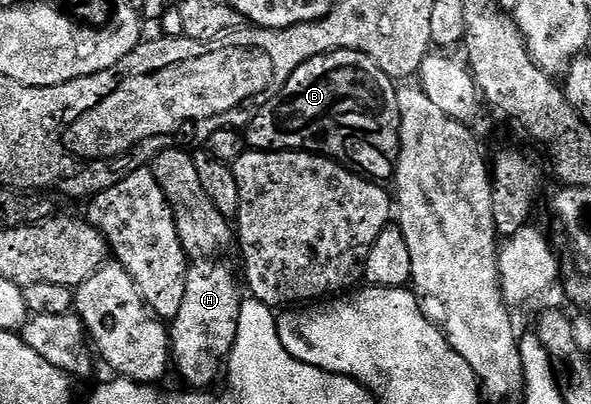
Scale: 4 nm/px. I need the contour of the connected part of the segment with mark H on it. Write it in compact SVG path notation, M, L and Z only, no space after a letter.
M192 261L188 265L185 300L181 300L181 309L169 322L173 366L191 385L188 387L211 388L215 381L220 381L226 360L237 340L240 305L235 274L225 263Z

